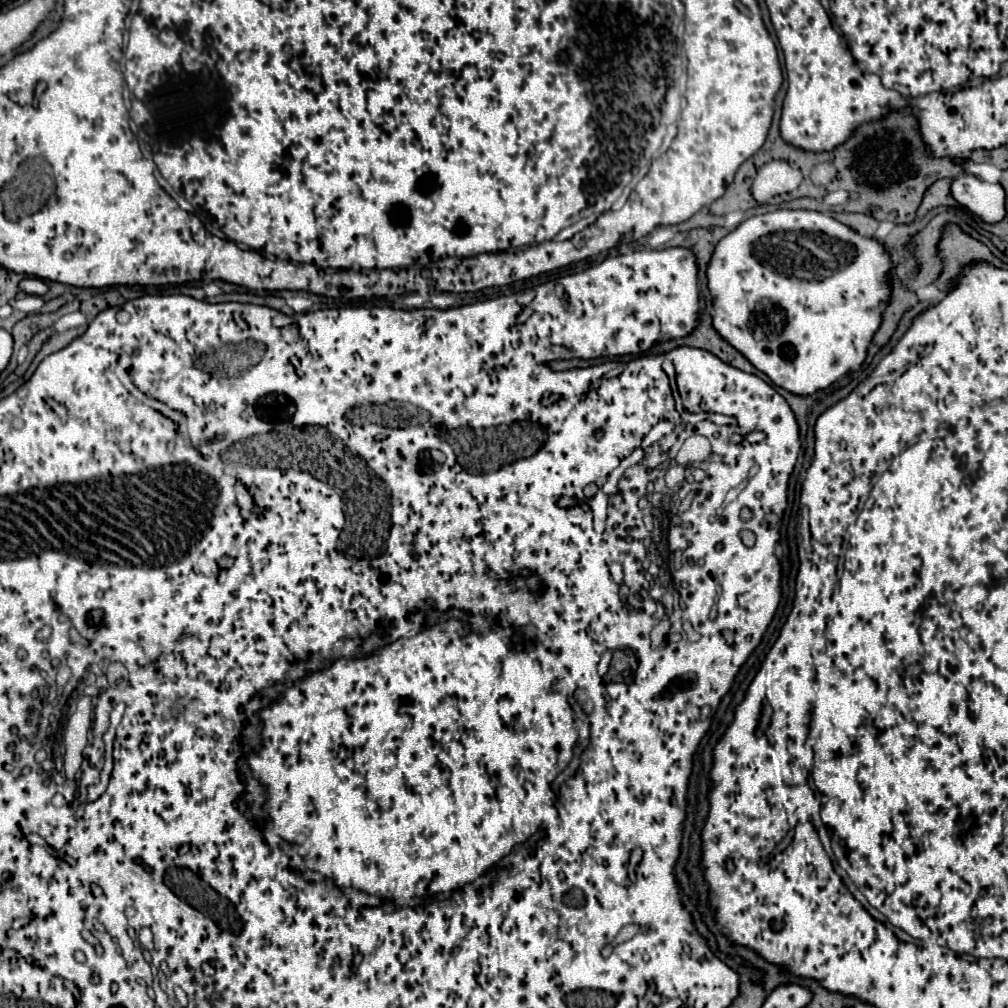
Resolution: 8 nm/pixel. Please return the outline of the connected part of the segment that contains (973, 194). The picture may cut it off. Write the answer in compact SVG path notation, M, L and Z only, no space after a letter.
M958 174L950 184L952 198L988 224L1004 218L1006 194L998 182L986 182L972 174Z

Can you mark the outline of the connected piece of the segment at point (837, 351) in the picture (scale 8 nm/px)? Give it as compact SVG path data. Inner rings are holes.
M774 210L752 216L718 242L708 266L708 288L714 294L714 328L776 386L796 396L810 396L860 368L866 360L868 346L890 304L890 272L894 266L880 240L858 234L830 214ZM764 300L778 304L784 318L774 308L758 308L758 302Z

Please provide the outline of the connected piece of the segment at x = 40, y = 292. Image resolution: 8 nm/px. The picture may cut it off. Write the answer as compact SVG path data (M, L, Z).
M26 278L25 281L25 290L23 291L30 296L44 296L48 292L46 282L40 278Z

